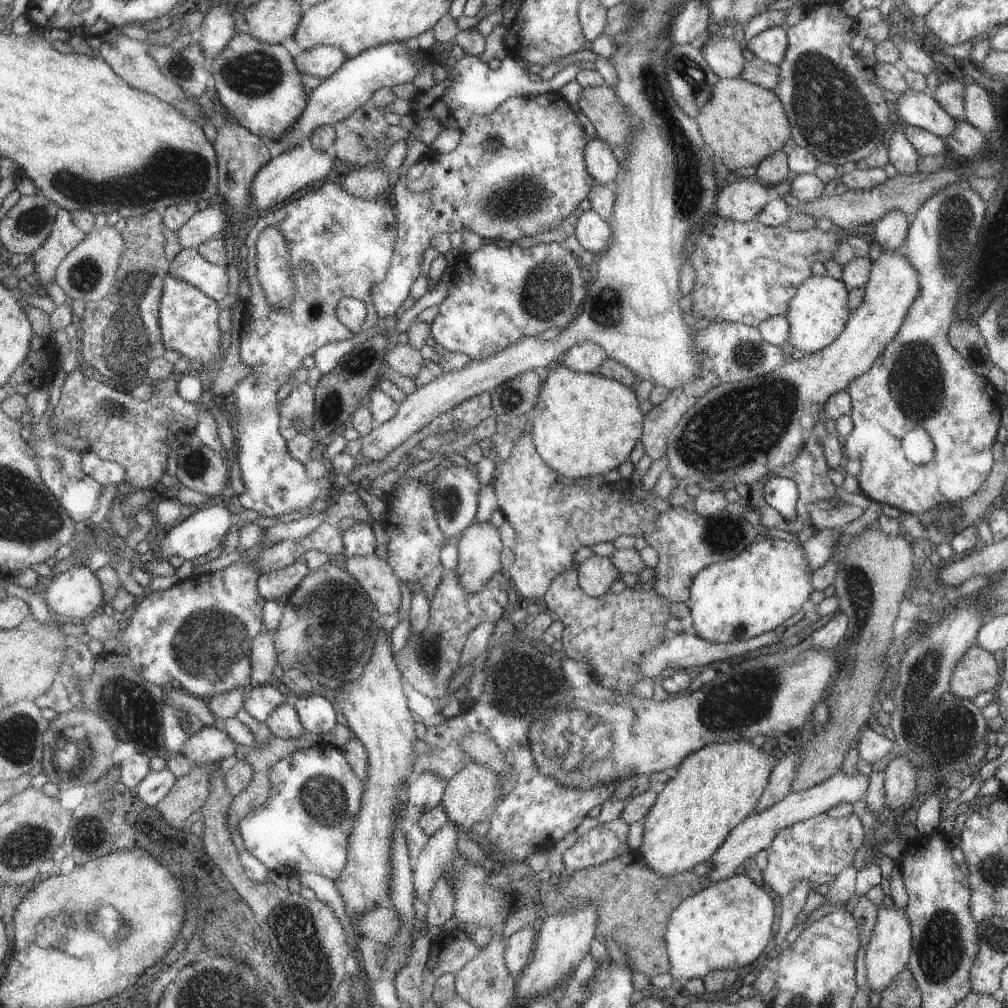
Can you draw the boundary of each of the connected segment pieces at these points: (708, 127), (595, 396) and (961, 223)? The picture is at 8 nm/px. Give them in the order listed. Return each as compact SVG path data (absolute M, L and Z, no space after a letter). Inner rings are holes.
M742 78L719 79L695 119L704 143L712 148L716 165L728 171L756 168L757 181L768 187L792 177L788 156L782 151L791 138L788 118L776 94Z
M562 365L549 368L543 377L536 405L527 416L530 418L528 431L536 452L548 468L560 476L580 480L592 476L602 477L629 459L636 443L641 441L645 418L633 388L600 374L572 372Z
M961 181L944 186L918 208L916 215L911 218L901 250L920 276L920 292L894 340L874 360L872 368L856 376L846 390L851 398L849 416L852 417L854 428L844 440L842 452L848 460L860 460L860 474L856 476L860 490L871 501L888 504L909 514L924 514L934 506L969 498L988 479L995 464L992 447L997 441L996 434L1001 428L1003 412L1000 394L986 377L978 376L970 368L964 356L948 340L952 314L956 312L960 294L960 282L966 276L968 256L978 240L986 206L980 192ZM918 428L930 436L934 446L932 460L926 464L908 462L904 450L901 450L904 436Z

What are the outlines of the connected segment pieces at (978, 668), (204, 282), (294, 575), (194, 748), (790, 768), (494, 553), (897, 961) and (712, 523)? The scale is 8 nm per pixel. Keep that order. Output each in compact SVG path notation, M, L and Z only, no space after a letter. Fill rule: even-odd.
M976 644L956 664L949 686L955 696L972 700L978 694L995 692L998 680L1000 672L994 654Z
M184 249L172 262L171 275L186 280L215 300L230 294L229 265L218 265L206 260L198 249Z
M299 561L287 568L264 573L259 582L261 596L266 601L280 600L286 594L291 596L312 572L306 562Z
M218 726L205 727L184 743L182 755L191 764L203 766L221 762L234 755L238 744Z
M798 752L788 754L776 764L752 814L760 814L768 810L770 806L774 806L790 793L792 780L796 776L796 766L798 766Z
M490 521L472 524L463 533L459 548L461 556L458 576L463 581L464 588L472 594L480 592L496 572L504 570L501 563L504 548L499 530Z
M880 905L876 916L876 923L870 935L870 941L864 946L866 956L866 972L868 980L866 988L871 992L877 990L882 993L884 988L896 978L904 968L908 967L908 960L911 954L912 945L912 926L906 916L906 912L897 906Z
M672 506L666 512L658 512L654 524L656 528L642 536L659 556L651 587L658 596L676 603L684 603L688 599L690 584L698 572L738 556L761 537L761 526L752 526L744 516L732 515L726 509L701 516L688 512L683 506Z

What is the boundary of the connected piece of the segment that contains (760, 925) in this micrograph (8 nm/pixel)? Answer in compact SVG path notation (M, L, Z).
M733 875L721 882L713 882L696 895L684 900L672 912L665 934L665 949L669 956L669 974L675 980L688 982L719 969L739 969L751 965L764 951L774 930L776 908L774 895L766 888L756 885L748 876Z

